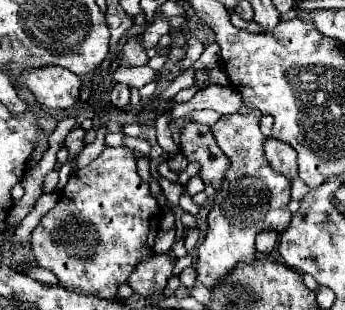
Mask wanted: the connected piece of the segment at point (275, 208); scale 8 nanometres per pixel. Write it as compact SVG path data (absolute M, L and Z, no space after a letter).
M242 102L238 112L220 116L220 120L210 126L218 146L232 162L222 190L214 194L214 204L208 216L208 234L198 248L198 280L210 290L216 288L216 282L222 282L238 264L258 260L254 246L256 234L262 230L278 230L282 234L292 218L286 208L290 202L290 180L274 172L264 160L264 134L258 124L260 116L260 110L252 110L252 106Z

